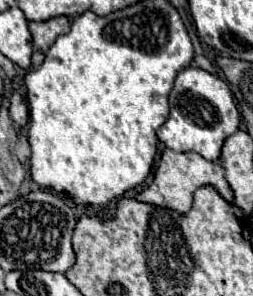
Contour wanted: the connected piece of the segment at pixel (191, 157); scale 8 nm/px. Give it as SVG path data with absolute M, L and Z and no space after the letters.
M165 149L161 155L161 161L159 161L159 167L155 171L153 183L147 189L143 189L141 193L137 193L137 201L167 207L167 209L173 209L179 213L187 213L191 209L195 189L199 189L203 185L215 187L225 201L233 203L233 191L231 191L229 183L225 181L225 169L219 163L207 161L199 153L177 153L177 151Z

